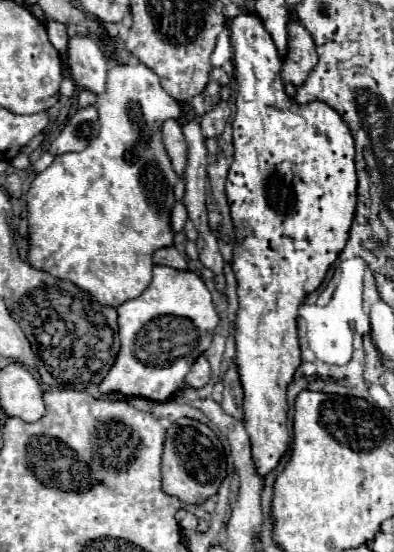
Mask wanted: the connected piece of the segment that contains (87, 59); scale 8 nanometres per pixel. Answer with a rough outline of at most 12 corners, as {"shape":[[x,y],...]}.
{"shape":[[72,35],[70,75],[96,95],[106,91],[110,63],[92,39]]}

